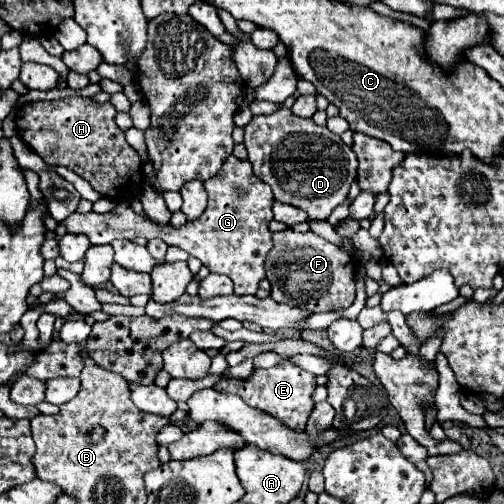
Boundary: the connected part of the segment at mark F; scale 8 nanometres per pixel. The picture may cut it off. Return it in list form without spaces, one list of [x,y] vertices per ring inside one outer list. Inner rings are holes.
[[[292,228],[274,232],[274,248],[266,254],[264,268],[266,280],[272,284],[270,296],[294,308],[308,312],[346,310],[356,298],[356,260],[352,254],[342,252],[332,242],[316,236],[312,230],[306,234],[294,232]]]

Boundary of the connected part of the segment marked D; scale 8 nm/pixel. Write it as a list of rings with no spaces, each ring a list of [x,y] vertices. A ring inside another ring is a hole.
[[[280,108],[270,116],[254,116],[250,124],[244,126],[244,146],[254,174],[272,186],[274,198],[304,210],[308,220],[326,220],[330,212],[346,200],[356,180],[358,158],[352,148],[326,126],[296,118],[290,114],[290,108]]]

